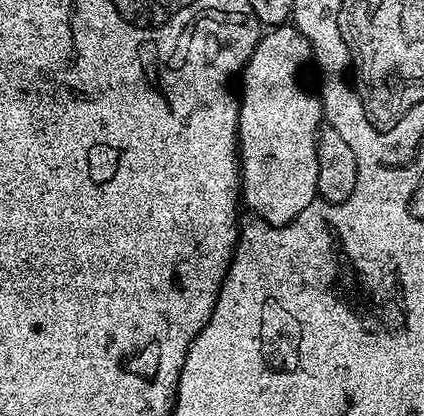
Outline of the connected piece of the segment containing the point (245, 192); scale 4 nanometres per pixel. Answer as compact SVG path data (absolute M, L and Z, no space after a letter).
M287 22L269 29L270 32L261 37L258 45L254 47L254 53L250 56L250 61L240 73L242 79L242 105L236 108L238 114L238 150L240 153L240 196L246 204L259 216L259 221L265 222L270 226L288 224L295 220L300 214L318 196L318 133L324 124L324 113L322 111L322 102L317 95L314 96L306 89L306 84L302 79L306 76L306 67L311 67L312 57L310 54L310 43L304 33L299 28L294 27L293 23Z

